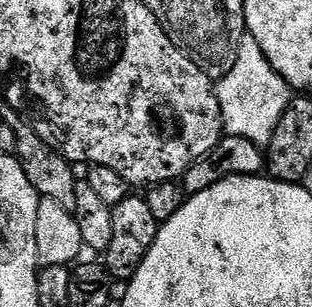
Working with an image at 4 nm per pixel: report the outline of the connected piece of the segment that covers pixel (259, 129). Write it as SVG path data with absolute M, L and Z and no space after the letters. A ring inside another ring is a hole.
M248 33L239 41L239 57L235 65L231 65L231 73L216 80L215 90L221 120L225 126L225 135L247 137L247 141L267 145L283 117L291 98L291 89L275 69L271 69L271 61L263 57L263 49L259 49L259 41Z

